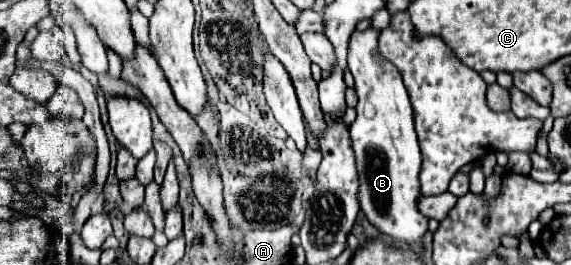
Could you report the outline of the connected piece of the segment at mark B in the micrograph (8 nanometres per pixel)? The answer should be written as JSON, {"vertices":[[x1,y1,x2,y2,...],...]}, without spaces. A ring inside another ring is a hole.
{"vertices":[[369,27,365,31,353,31,349,39,349,71,355,79,355,91,359,97,357,103,357,119,351,125,351,139,353,139,353,151,357,157,357,169,359,169,359,181,361,181,361,209,365,211,367,219,385,235,389,235,397,245,411,245,413,241,421,239,427,231,427,217,423,217,417,209,417,199,421,195,419,191,419,171,421,171,421,149,417,141,417,133,413,127,413,109,409,103,407,89,403,85,399,69,379,55,377,49,379,41,379,29]]}

